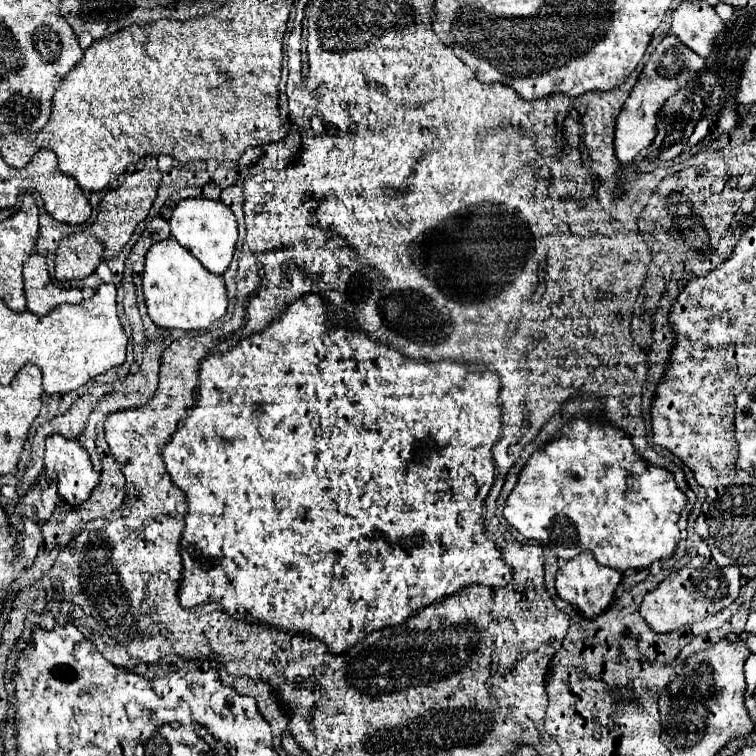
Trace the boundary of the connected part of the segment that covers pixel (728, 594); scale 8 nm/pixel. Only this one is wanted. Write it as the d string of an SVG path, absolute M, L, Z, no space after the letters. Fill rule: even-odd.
M693 556L685 568L665 578L657 590L649 592L643 598L639 612L655 634L671 634L683 626L695 624L711 614L721 612L723 608L735 602L735 598L739 596L739 590L741 590L739 568L719 570L719 566L711 558Z

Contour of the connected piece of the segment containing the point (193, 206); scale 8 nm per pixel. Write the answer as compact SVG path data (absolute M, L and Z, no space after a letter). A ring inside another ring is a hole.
M187 198L177 204L173 216L169 220L173 238L187 248L209 272L223 274L235 252L237 244L237 220L235 214L225 206L221 200L207 200L207 198Z

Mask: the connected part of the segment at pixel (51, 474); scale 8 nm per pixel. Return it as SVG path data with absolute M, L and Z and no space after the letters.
M49 436L47 438L47 450L45 450L45 478L47 480L57 480L59 496L71 506L79 508L85 500L89 500L91 492L99 484L99 476L93 472L93 464L89 460L89 454L77 440L67 440L65 436Z

